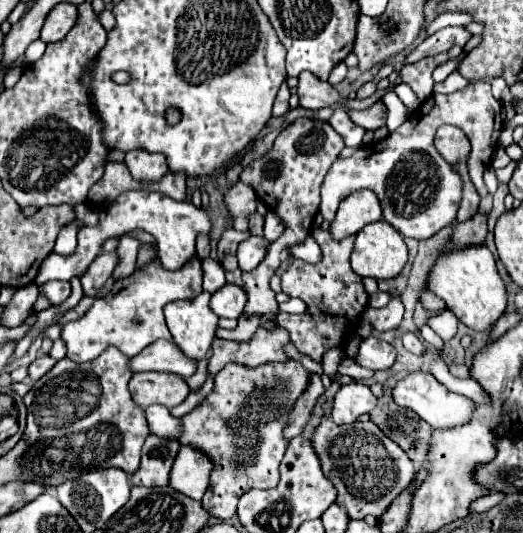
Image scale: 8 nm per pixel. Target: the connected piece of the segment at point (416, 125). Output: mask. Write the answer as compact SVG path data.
M476 80L464 90L454 94L430 94L430 98L416 110L410 112L408 120L394 132L388 134L384 142L366 144L360 152L350 158L340 158L332 164L324 178L320 214L330 224L336 216L338 202L360 188L376 192L382 204L382 214L388 224L392 224L402 236L410 238L430 238L440 228L456 220L460 200L462 200L462 178L434 148L434 134L438 126L452 124L464 130L470 140L468 159L469 176L480 197L488 196L488 188L483 174L498 144L498 134L502 130L502 120L496 120L500 102L490 92L490 82Z

